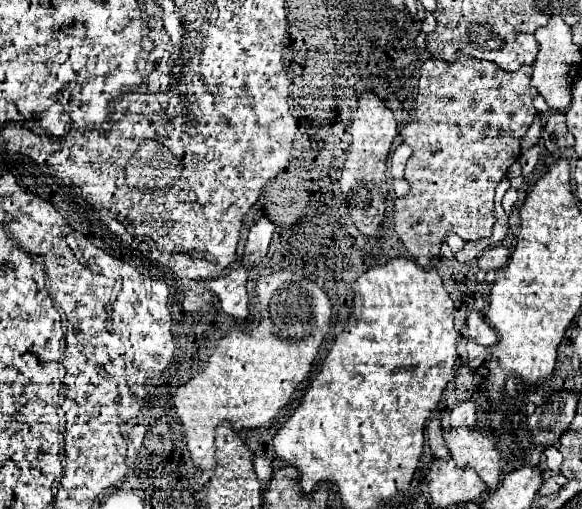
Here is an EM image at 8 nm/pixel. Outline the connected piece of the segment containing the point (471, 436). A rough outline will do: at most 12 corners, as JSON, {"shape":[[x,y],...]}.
{"shape":[[443,428],[457,466],[471,466],[487,488],[501,482],[499,452],[471,428]]}

